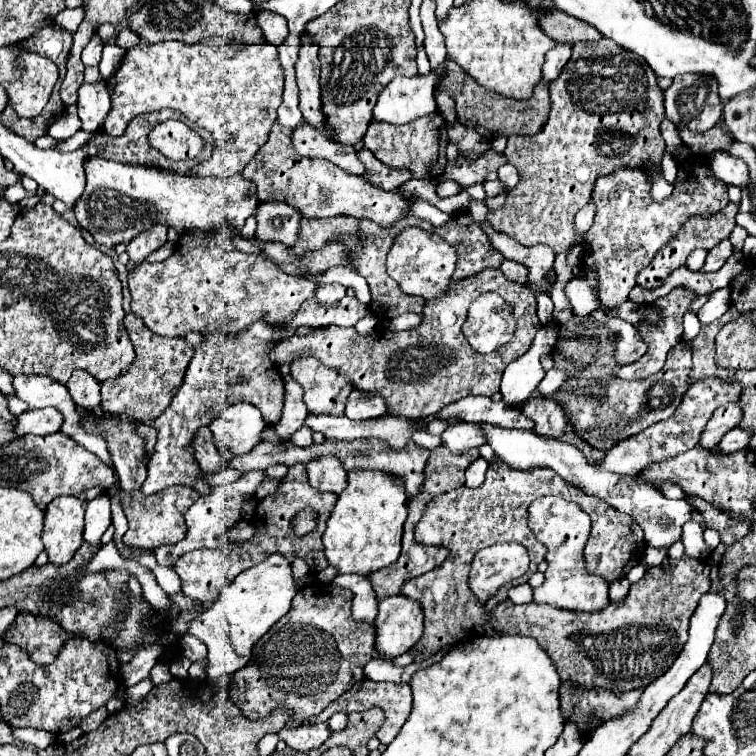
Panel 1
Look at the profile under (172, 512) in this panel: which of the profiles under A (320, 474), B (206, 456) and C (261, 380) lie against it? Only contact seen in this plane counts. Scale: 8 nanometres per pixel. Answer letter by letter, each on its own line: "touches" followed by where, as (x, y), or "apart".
A: apart
B: apart
C: touches (171, 486)

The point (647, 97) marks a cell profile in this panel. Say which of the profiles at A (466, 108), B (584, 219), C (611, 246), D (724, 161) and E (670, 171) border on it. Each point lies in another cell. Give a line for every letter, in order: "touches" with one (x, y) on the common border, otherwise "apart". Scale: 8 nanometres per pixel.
A: touches (546, 117)
B: touches (575, 216)
C: touches (612, 173)
D: apart
E: touches (661, 157)

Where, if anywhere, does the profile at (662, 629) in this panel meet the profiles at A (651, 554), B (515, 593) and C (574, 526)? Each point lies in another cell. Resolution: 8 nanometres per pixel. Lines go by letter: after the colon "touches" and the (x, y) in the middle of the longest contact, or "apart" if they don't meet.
A: touches (658, 564)
B: touches (518, 603)
C: touches (570, 609)

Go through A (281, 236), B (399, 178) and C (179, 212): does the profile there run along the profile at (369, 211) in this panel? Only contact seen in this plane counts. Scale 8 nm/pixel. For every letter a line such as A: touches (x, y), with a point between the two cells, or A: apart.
A: touches (285, 203)
B: touches (378, 187)
C: touches (255, 185)

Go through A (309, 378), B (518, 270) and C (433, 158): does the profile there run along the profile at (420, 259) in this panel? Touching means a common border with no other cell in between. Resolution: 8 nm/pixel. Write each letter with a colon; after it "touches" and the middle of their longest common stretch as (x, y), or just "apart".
A: touches (326, 366)
B: touches (512, 278)
C: apart

